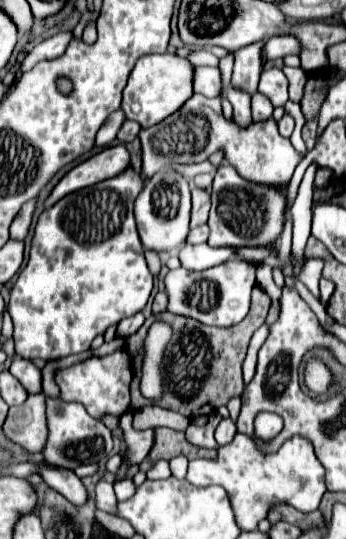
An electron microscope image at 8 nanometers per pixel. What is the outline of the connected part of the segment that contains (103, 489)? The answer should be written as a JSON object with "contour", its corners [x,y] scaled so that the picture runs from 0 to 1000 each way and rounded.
{"contour":[[[295,891],[295,894],[277,902],[277,939],[283,939],[283,946],[301,946],[301,950],[312,950],[312,954],[335,954],[335,935],[341,935],[341,928],[335,928],[329,909],[324,909],[318,902],[324,902],[324,898],[306,894],[306,891]]]}

